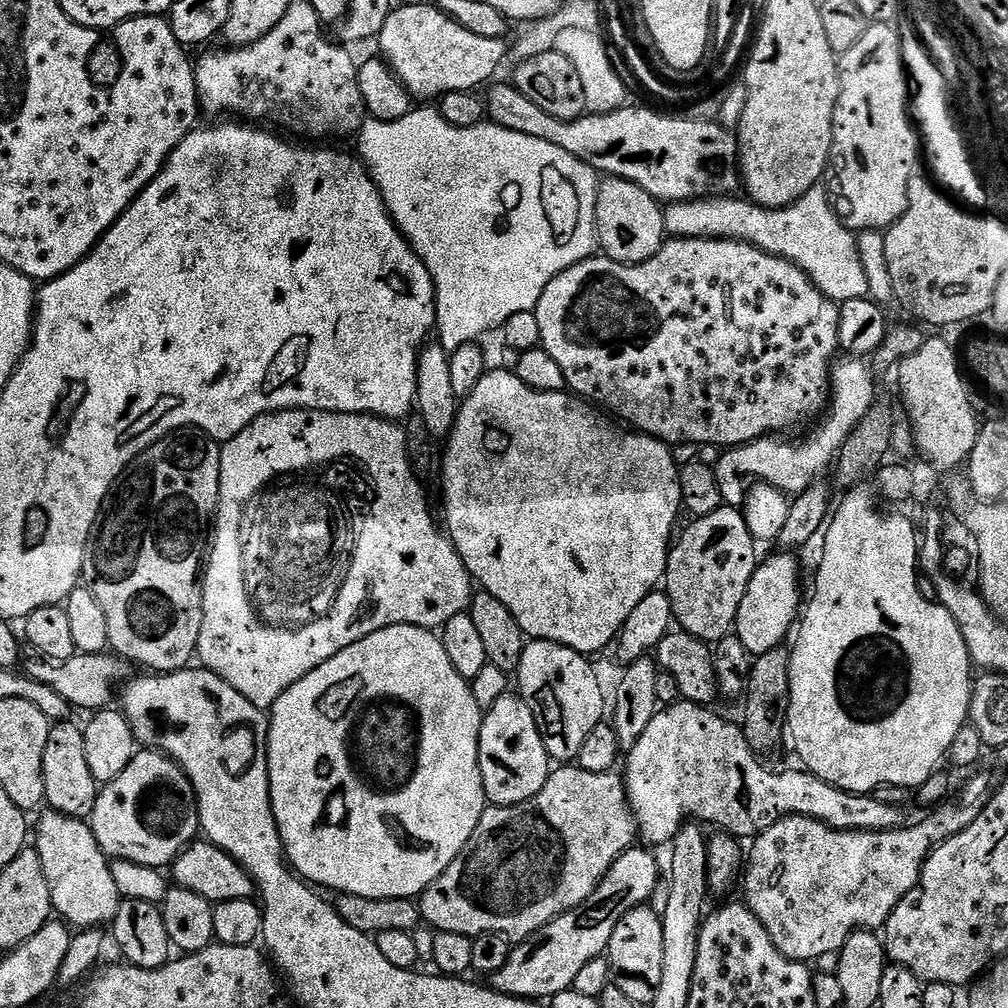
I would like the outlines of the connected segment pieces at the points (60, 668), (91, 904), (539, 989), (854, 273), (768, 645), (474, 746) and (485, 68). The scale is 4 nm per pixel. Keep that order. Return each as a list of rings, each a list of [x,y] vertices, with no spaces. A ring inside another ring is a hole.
[[[81,652],[65,660],[62,658],[45,658],[39,654],[32,654],[29,657],[29,660],[27,657],[23,661],[23,675],[29,676],[31,680],[42,682],[42,686],[50,686],[50,690],[56,691],[57,694],[62,694],[62,698],[66,698],[66,702],[73,709],[107,709],[111,705],[108,703],[112,700],[112,684],[118,683],[117,685],[119,685],[129,675],[127,672],[130,671],[129,665],[125,661],[108,652],[99,652],[98,654]]]
[[[51,810],[45,813],[45,816],[34,824],[34,847],[42,858],[42,870],[46,870],[46,886],[50,886],[55,915],[76,930],[99,929],[101,926],[111,925],[122,898],[118,894],[118,885],[114,882],[109,857],[105,856],[98,846],[98,838],[94,838],[91,823]]]
[[[633,846],[621,854],[610,866],[602,882],[574,910],[554,918],[545,928],[521,940],[513,947],[506,966],[490,978],[491,987],[507,996],[521,996],[523,1000],[547,1001],[559,992],[572,988],[582,966],[591,960],[599,960],[607,953],[610,934],[614,926],[631,908],[647,905],[652,899],[656,885],[661,883],[662,868],[644,846]]]
[[[816,184],[790,205],[788,208],[763,208],[747,198],[736,200],[735,195],[710,196],[699,200],[677,200],[664,208],[664,231],[677,240],[686,238],[706,238],[707,240],[741,240],[769,252],[772,256],[781,256],[799,266],[823,293],[837,304],[854,299],[869,297],[866,270],[863,269],[861,254],[858,252],[855,233],[849,231],[834,211],[828,197],[827,187]]]
[[[780,555],[784,556],[772,556],[765,564],[764,561],[757,563],[756,573],[750,578],[750,586],[746,590],[746,598],[742,598],[742,606],[738,606],[734,634],[753,657],[781,647],[787,636],[789,639],[802,612],[800,564],[792,557],[795,555]]]
[[[399,624],[386,626],[386,630],[374,630],[374,634],[366,634],[362,642],[354,642],[354,646],[346,646],[342,654],[334,654],[334,658],[322,662],[318,670],[310,670],[302,682],[294,682],[294,686],[290,686],[290,690],[274,702],[268,721],[270,798],[287,863],[305,881],[321,889],[333,888],[336,894],[362,898],[419,897],[444,873],[446,866],[458,858],[462,846],[470,842],[470,834],[474,834],[478,818],[482,818],[484,813],[486,797],[480,773],[480,731],[483,721],[484,712],[478,702],[474,702],[471,683],[464,680],[458,670],[454,670],[446,654],[446,646],[431,628]]]
[[[432,4],[395,7],[380,31],[378,45],[383,59],[393,70],[411,97],[434,100],[448,93],[472,92],[495,79],[500,64],[509,55],[509,43],[502,38],[490,39],[458,26],[441,9]]]

